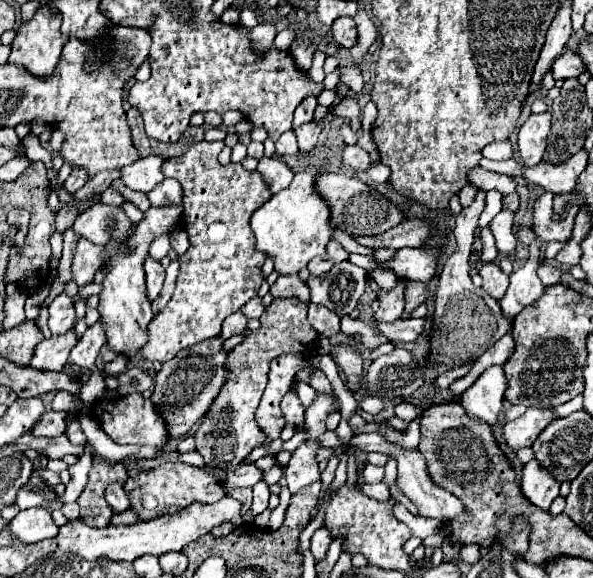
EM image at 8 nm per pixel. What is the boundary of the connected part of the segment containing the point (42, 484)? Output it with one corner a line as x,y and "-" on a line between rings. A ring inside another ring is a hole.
40,465
32,471
32,477
28,479
28,483
24,487
20,487
18,491
18,499
16,505
20,509
30,509
30,507
50,507
52,501
56,501
56,493
54,489
44,481
44,477
40,475
46,467

